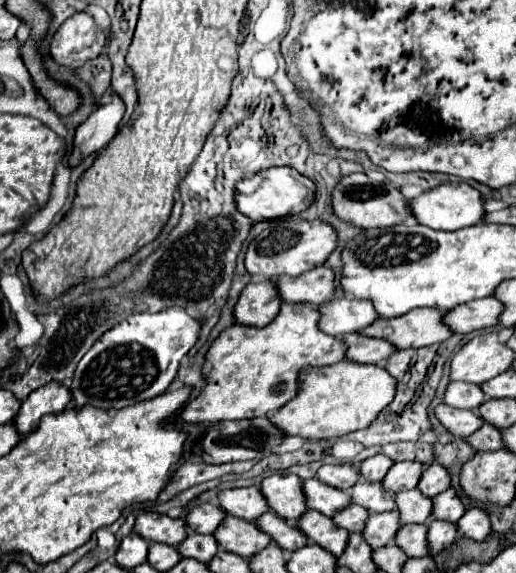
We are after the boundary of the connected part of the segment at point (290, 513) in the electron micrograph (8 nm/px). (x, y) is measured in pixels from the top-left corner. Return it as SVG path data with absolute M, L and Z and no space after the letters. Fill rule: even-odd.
M293 473L269 475L261 483L261 491L267 497L269 507L289 523L299 521L299 515L309 509L303 495L303 481Z

